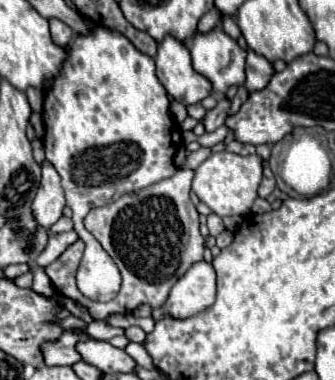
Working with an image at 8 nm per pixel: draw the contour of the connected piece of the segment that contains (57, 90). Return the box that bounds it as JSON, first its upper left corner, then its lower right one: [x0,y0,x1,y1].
[43,27,181,301]

